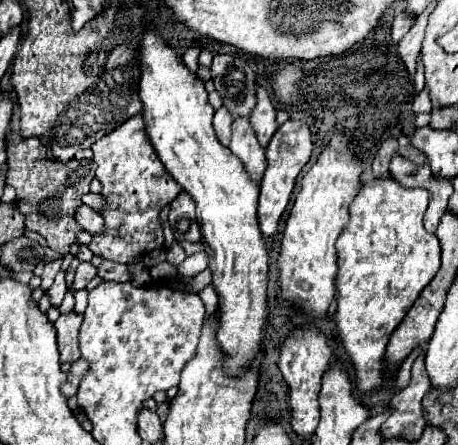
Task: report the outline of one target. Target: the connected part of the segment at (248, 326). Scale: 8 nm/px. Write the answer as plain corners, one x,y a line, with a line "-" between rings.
154,30
142,34
140,62
140,100
144,104
146,134
166,170
196,202
212,286
218,294
220,328
216,338
224,354
226,374
238,376
252,368
262,352
268,322
268,252
256,218
260,188
250,180
240,158
218,142
212,128
214,108
208,104
204,82
176,58
176,52

